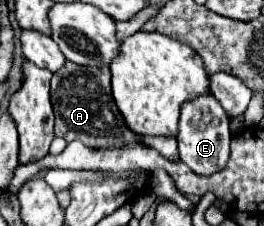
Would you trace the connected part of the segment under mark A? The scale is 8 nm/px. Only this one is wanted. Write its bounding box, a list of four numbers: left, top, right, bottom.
[51,62,139,150]

